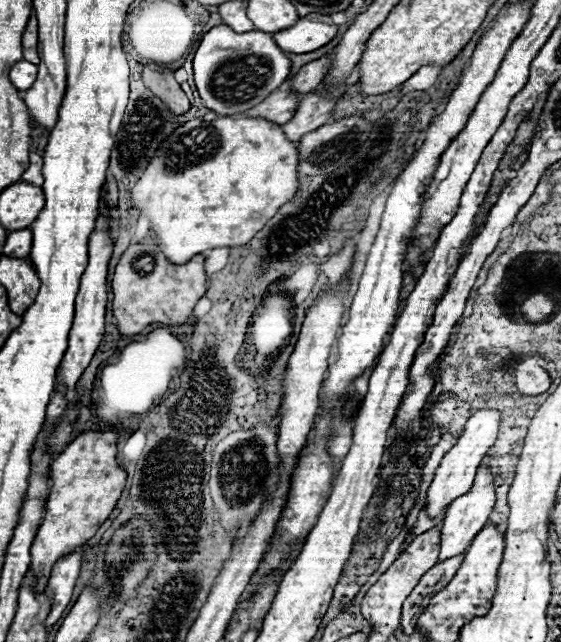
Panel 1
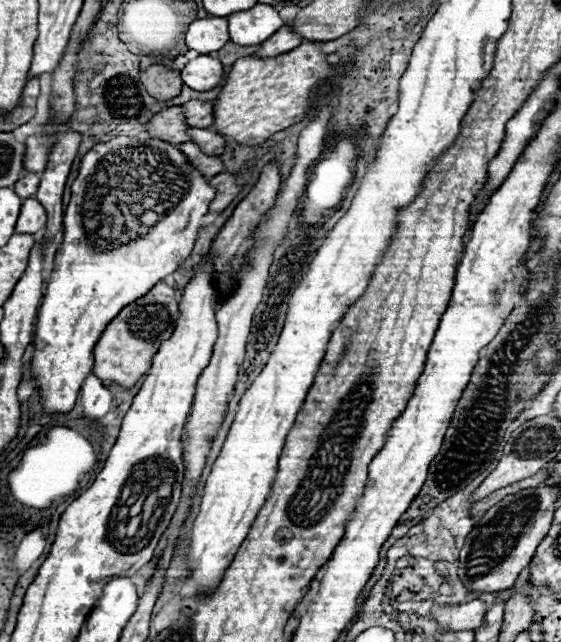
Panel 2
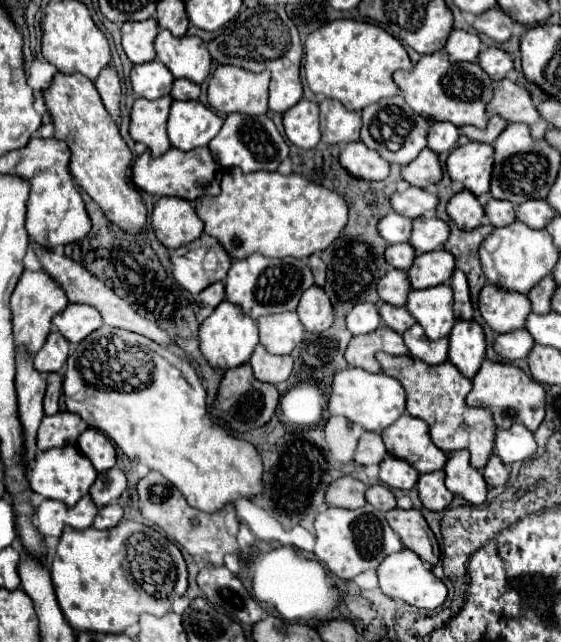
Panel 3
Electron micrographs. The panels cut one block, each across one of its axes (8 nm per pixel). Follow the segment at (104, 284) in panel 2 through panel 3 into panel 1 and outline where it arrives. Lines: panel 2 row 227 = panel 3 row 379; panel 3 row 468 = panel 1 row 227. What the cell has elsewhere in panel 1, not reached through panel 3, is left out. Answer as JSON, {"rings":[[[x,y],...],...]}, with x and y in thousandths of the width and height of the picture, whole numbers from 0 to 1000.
{"rings":[[[435,181],[435,184],[389,184],[385,190],[339,187],[324,196],[317,196],[307,206],[307,212],[296,221],[289,221],[289,227],[282,231],[282,237],[267,249],[264,262],[257,265],[257,274],[235,293],[235,315],[246,327],[257,327],[264,333],[267,355],[282,364],[282,374],[292,386],[296,402],[307,411],[324,411],[324,408],[335,408],[342,399],[360,396],[360,393],[378,389],[378,386],[392,386],[392,383],[414,386],[414,383],[431,383],[431,380],[446,377],[456,368],[456,361],[463,361],[471,355],[471,349],[481,343],[481,336],[488,336],[499,321],[506,321],[513,312],[520,312],[528,299],[531,299],[531,221],[517,221],[497,196],[487,195],[485,198],[485,190],[474,184]]]}

